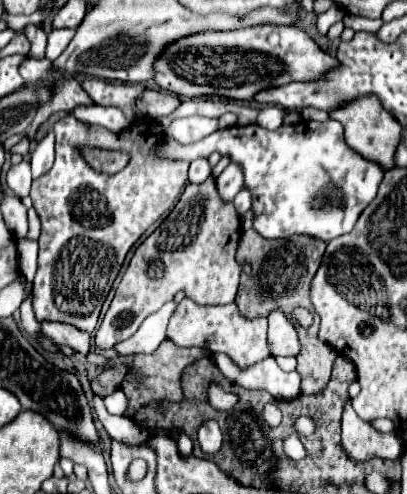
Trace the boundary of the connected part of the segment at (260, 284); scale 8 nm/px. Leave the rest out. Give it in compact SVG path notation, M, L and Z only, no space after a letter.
M253 228L243 230L237 248L237 262L249 264L253 276L241 276L239 292L235 298L239 312L247 318L257 318L269 316L273 310L289 314L295 306L313 308L309 300L309 286L321 264L323 252L325 242L319 242L315 238L291 236L289 240L265 240Z

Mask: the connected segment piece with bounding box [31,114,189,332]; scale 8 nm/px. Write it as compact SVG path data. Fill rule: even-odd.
M69 114L55 124L55 164L53 168L43 174L41 178L33 180L31 186L31 200L33 208L41 220L41 238L39 238L39 268L33 280L33 310L39 322L43 320L55 320L73 324L79 330L93 332L97 326L97 318L103 306L103 300L107 298L113 280L117 278L117 272L129 252L129 248L141 238L141 234L163 216L169 208L173 208L181 196L183 186L187 184L187 170L189 162L183 160L167 160L153 154L155 144L163 140L163 128L155 120L137 120L123 132L109 132L103 126L91 125L87 128L77 120L73 114ZM141 135L145 137L145 146L141 146ZM77 146L99 146L109 150L127 150L131 154L129 164L123 172L117 172L115 176L93 172L85 164L85 160L75 150Z

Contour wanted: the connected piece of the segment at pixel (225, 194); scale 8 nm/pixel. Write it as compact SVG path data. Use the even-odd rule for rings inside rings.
M229 164L217 178L217 192L225 202L233 202L235 194L243 188L243 172L237 164Z

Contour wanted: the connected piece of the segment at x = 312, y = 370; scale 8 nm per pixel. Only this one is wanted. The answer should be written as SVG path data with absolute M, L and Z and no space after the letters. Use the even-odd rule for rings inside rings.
M313 346L311 356L301 356L301 394L311 396L325 390L337 352L329 346Z

